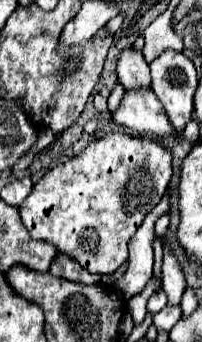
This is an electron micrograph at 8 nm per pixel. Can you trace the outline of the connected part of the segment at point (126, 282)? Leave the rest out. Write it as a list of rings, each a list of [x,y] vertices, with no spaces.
[[[169,192],[161,198],[161,202],[145,216],[143,224],[135,232],[129,242],[129,266],[127,272],[115,282],[115,290],[121,298],[131,298],[143,290],[143,286],[151,280],[153,274],[153,238],[155,238],[155,222],[159,216],[169,214],[171,198]]]

